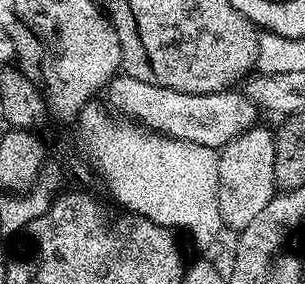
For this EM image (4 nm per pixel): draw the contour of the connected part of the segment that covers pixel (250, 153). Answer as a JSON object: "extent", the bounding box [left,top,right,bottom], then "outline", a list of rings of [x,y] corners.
{"extent":[218,127,277,232],"outline":[[[263,127],[245,130],[245,134],[233,138],[233,142],[229,142],[219,152],[218,206],[224,227],[233,228],[235,232],[249,226],[277,191],[273,178],[275,134],[270,127]]]}

